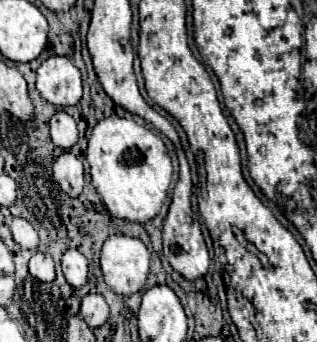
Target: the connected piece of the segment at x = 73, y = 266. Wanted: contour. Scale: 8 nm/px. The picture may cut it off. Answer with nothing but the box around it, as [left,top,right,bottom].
[61,249,87,287]

